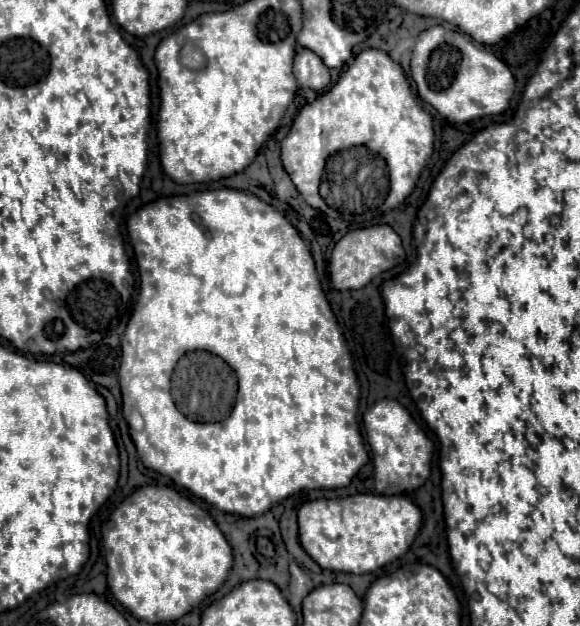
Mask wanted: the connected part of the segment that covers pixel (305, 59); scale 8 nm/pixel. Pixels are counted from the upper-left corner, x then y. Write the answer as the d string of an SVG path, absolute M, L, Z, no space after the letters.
M301 46L297 48L293 70L295 70L295 78L297 78L299 86L311 88L315 92L325 90L331 82L329 68L323 64L323 60L315 52L301 48Z

